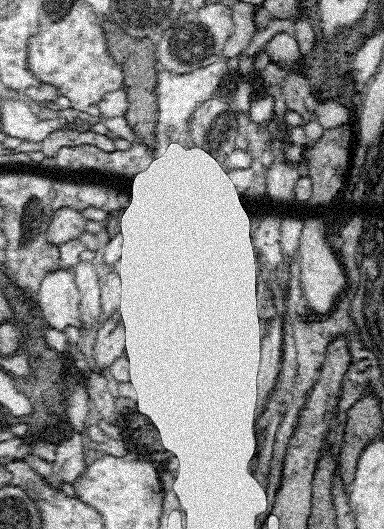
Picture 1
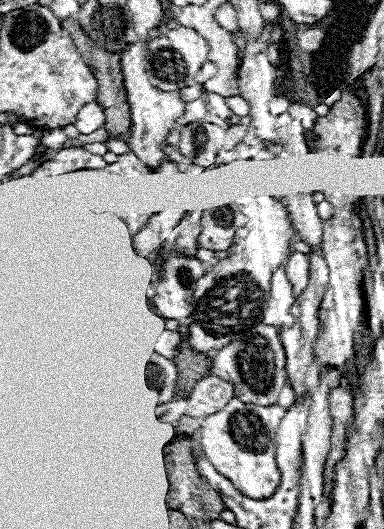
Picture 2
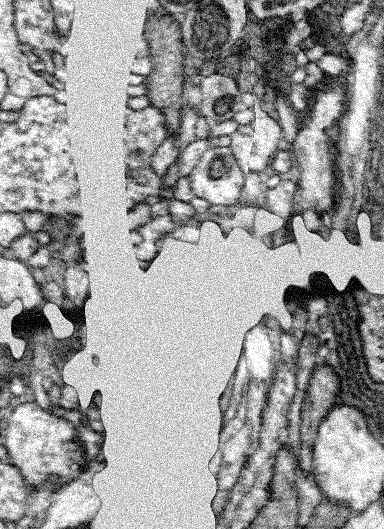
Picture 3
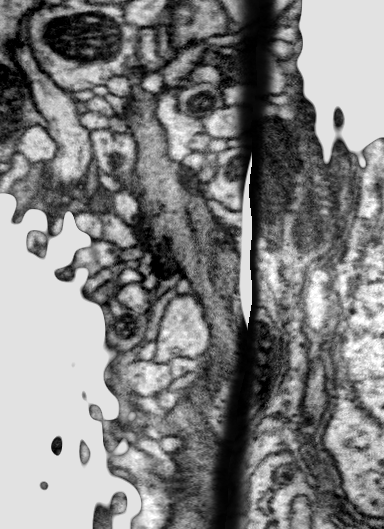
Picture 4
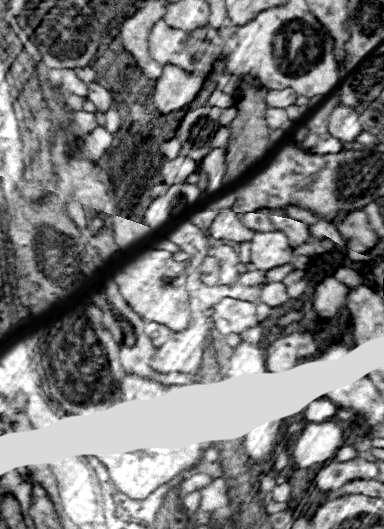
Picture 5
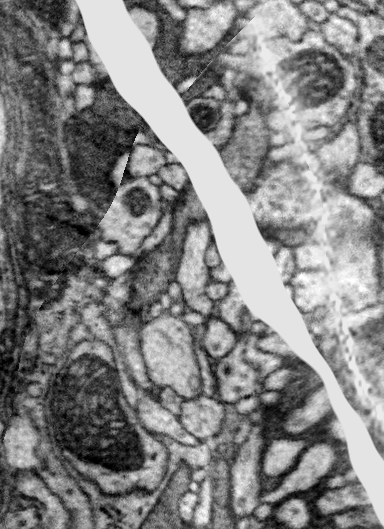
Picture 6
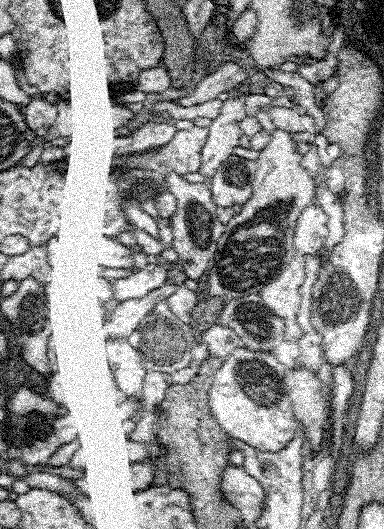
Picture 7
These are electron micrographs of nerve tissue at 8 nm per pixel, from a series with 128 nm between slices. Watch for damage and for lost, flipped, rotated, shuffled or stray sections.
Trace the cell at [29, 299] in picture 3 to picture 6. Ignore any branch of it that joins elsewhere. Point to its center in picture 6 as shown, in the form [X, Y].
[309, 289]

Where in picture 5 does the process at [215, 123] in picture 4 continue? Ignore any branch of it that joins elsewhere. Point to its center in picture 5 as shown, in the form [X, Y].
[176, 171]

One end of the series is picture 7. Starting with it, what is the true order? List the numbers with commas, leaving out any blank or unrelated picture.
7, 2, 1, 3, 5, 6, 4

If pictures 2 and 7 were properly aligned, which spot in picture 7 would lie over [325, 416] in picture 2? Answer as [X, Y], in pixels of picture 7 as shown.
[336, 380]

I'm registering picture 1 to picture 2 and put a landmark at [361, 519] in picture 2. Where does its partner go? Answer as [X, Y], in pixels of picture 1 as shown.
[313, 462]

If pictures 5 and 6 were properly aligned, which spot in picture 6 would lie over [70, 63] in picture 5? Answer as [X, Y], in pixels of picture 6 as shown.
[58, 44]

